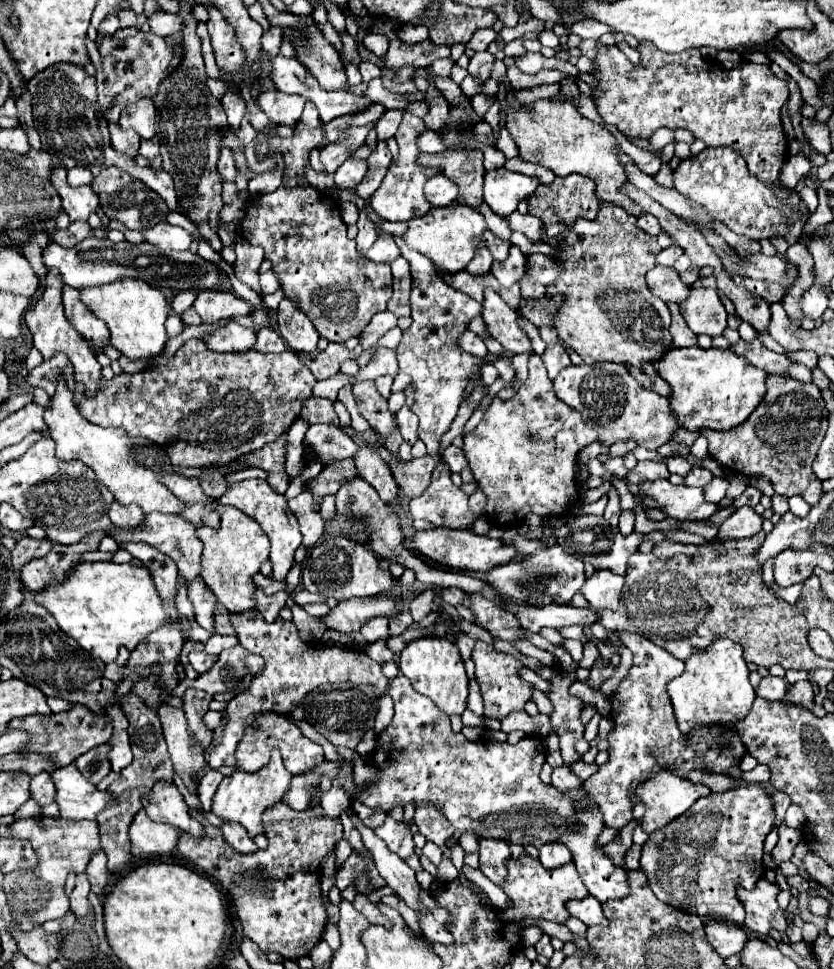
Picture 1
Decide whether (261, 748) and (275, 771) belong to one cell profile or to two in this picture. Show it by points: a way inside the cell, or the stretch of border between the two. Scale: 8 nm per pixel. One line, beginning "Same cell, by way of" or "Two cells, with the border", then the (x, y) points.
Two cells, with the border (238, 770), (256, 773), (269, 764), (272, 752), (279, 750), (287, 771), (294, 776)

